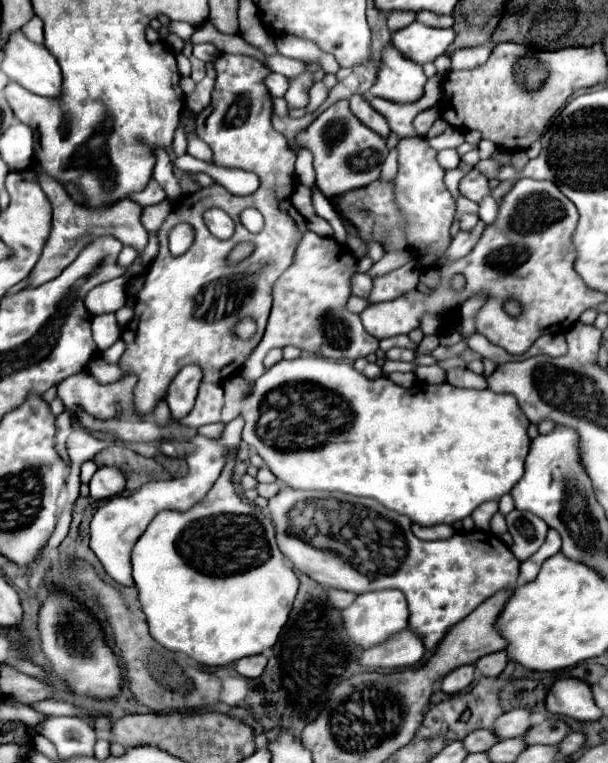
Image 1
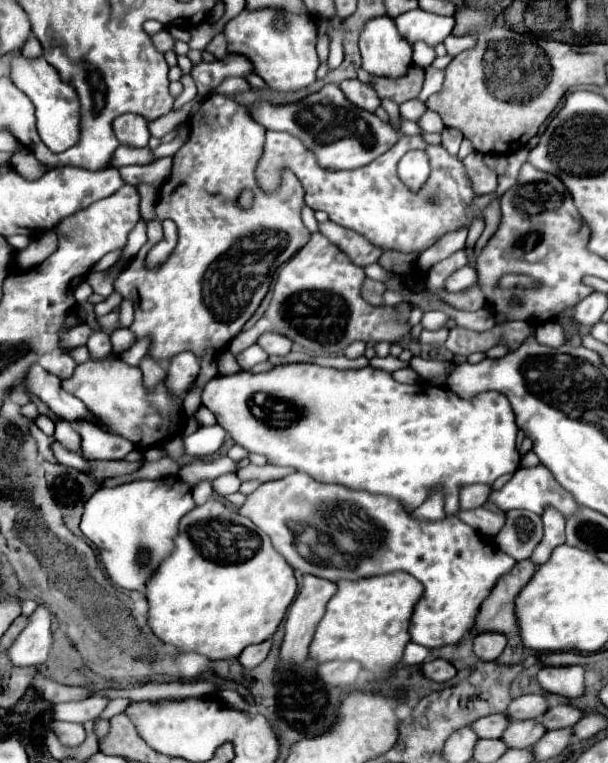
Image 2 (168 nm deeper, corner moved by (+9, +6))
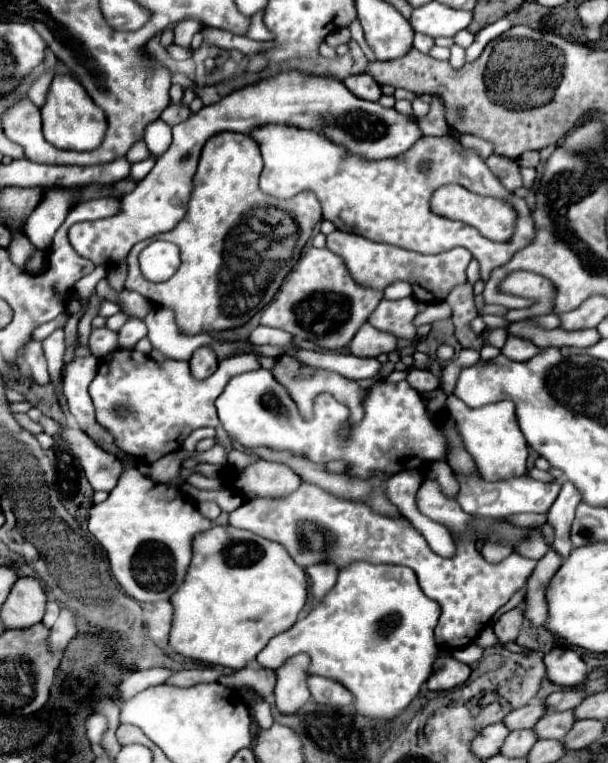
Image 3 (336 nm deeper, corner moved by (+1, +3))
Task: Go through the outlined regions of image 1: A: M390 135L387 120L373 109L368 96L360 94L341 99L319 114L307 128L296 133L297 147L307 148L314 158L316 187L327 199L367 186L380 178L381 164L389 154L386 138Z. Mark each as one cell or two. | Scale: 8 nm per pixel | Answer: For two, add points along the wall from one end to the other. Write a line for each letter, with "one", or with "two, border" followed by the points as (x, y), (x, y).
A: two, border (348, 99), (350, 111), (361, 122), (375, 130), (385, 139)

